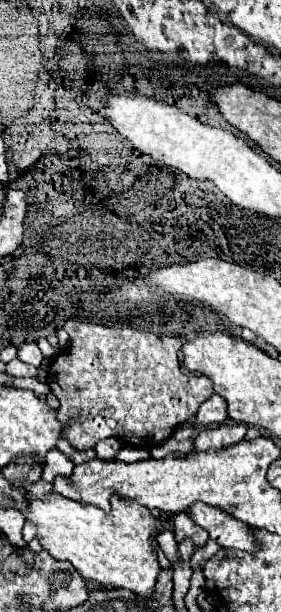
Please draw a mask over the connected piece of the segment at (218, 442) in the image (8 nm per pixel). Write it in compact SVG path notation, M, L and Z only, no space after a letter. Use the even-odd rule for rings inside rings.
M222 424L218 428L202 430L194 438L194 452L208 452L208 450L222 450L228 448L240 440L244 440L246 426L242 424Z

